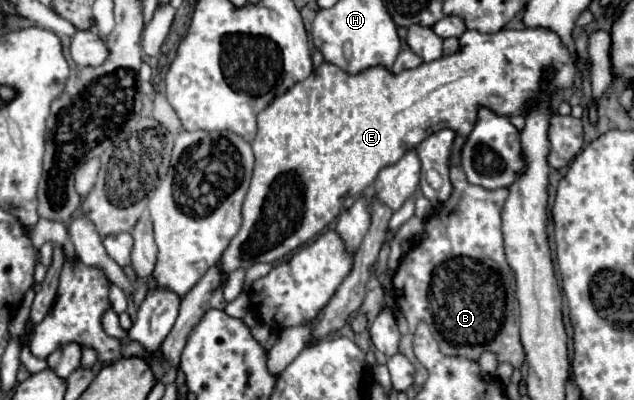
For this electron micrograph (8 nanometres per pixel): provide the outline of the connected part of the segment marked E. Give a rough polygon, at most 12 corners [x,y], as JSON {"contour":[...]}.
{"contour":[[548,29],[392,73],[324,61],[258,115],[222,273],[274,263],[478,105],[574,83]]}

